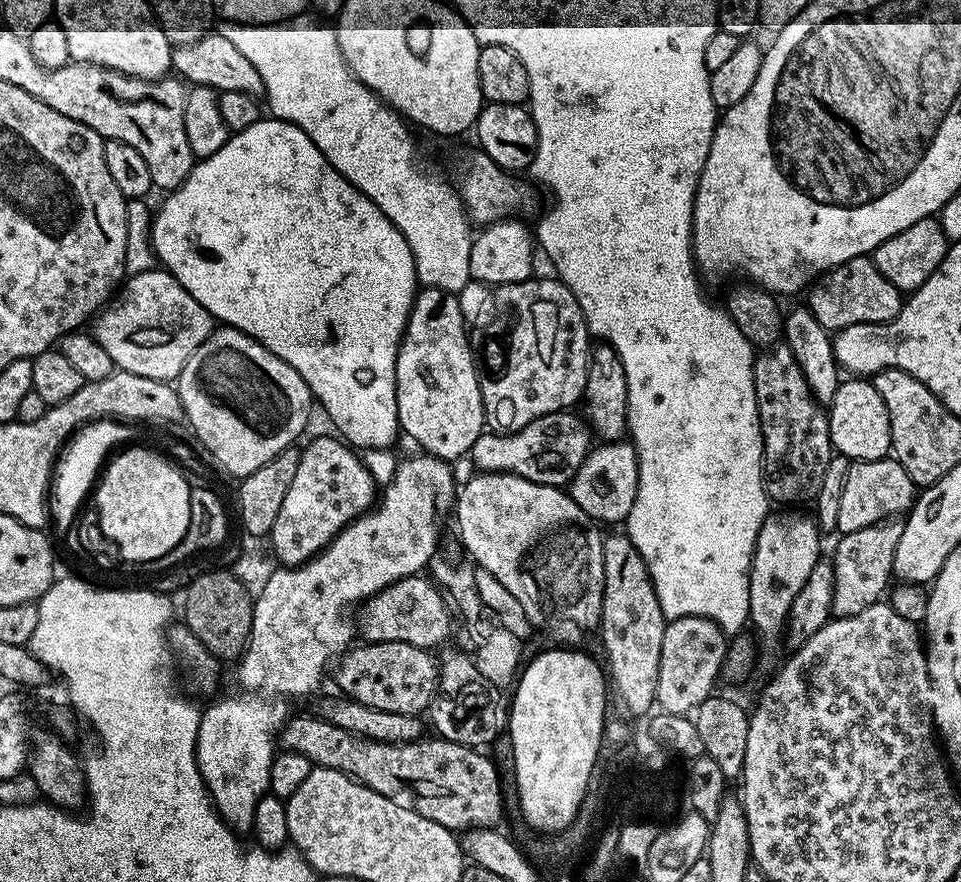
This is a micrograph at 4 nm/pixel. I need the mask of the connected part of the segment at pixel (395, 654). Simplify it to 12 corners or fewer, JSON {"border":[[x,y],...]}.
{"border":[[406,642],[361,643],[336,684],[374,710],[420,714],[438,660]]}

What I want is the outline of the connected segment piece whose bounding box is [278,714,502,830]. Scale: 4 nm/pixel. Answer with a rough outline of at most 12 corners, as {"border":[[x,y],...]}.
{"border":[[293,715],[287,751],[438,822],[499,825],[475,747],[380,742]]}

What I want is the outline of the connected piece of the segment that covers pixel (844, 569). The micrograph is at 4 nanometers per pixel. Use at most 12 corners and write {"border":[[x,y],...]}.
{"border":[[903,519],[845,532],[830,556],[833,617],[877,603],[894,580]]}

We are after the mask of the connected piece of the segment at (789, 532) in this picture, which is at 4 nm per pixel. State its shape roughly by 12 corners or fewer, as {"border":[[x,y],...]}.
{"border":[[817,521],[762,522],[748,572],[748,618],[772,648],[821,560]]}

